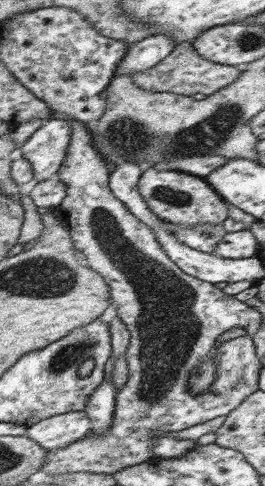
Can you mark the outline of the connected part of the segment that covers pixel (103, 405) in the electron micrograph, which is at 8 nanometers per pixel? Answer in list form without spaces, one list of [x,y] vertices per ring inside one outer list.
[[[106,379],[88,397],[87,405],[83,410],[86,412],[86,417],[90,419],[90,434],[106,433],[106,429],[110,427],[116,393],[111,379]]]

